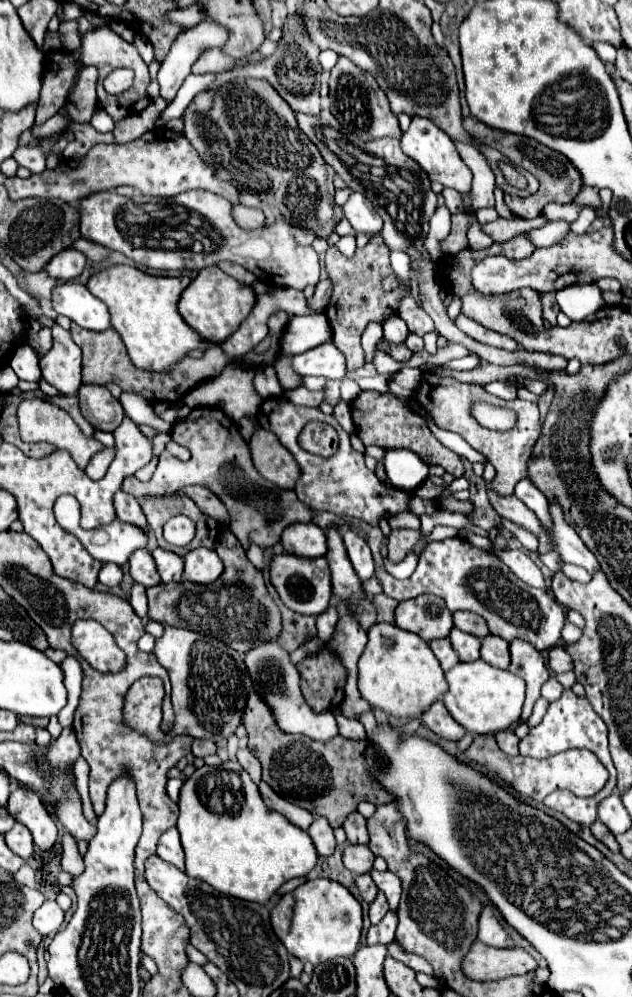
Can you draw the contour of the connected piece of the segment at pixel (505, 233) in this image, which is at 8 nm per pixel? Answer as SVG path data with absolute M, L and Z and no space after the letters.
M542 216L534 218L534 220L522 220L522 218L514 218L514 220L508 220L508 218L498 218L490 224L484 224L484 230L496 240L496 242L506 242L510 238L514 238L516 234L520 232L528 232L528 230L534 230L534 228L540 228L544 226L546 220Z

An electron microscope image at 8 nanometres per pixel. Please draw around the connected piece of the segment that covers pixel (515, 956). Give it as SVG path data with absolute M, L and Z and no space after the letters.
M474 940L472 948L468 950L468 956L462 960L462 970L472 980L500 980L516 974L528 974L538 968L536 960L520 950L504 950L504 948L492 948L486 946L480 940Z

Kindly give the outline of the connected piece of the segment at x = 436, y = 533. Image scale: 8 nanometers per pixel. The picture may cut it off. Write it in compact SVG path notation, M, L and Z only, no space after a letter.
M438 525L432 530L430 536L425 541L425 543L423 545L423 549L430 542L442 541L449 537L456 537L456 536L458 536L458 532L459 531L453 527Z

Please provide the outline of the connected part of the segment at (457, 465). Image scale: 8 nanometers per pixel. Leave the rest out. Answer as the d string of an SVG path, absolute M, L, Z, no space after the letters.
M360 392L360 396L350 404L352 410L352 420L356 426L356 434L360 436L360 440L364 442L364 446L380 446L380 448L388 448L388 450L396 450L396 448L406 448L412 450L414 454L420 456L420 460L424 460L426 464L436 464L442 466L448 474L460 478L464 474L464 466L462 460L456 452L448 450L446 446L442 446L436 436L428 430L426 420L410 410L406 410L402 406L400 400L396 400L390 394L380 394L380 392Z

